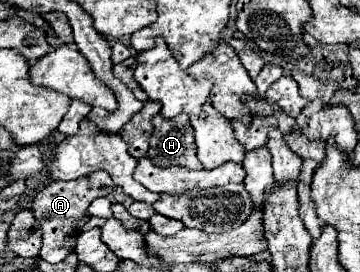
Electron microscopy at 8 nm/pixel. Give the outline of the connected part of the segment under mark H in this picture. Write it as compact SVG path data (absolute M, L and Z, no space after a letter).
M157 114L153 118L153 134L147 156L155 166L185 166L201 170L189 116L179 114L175 118L163 118Z

